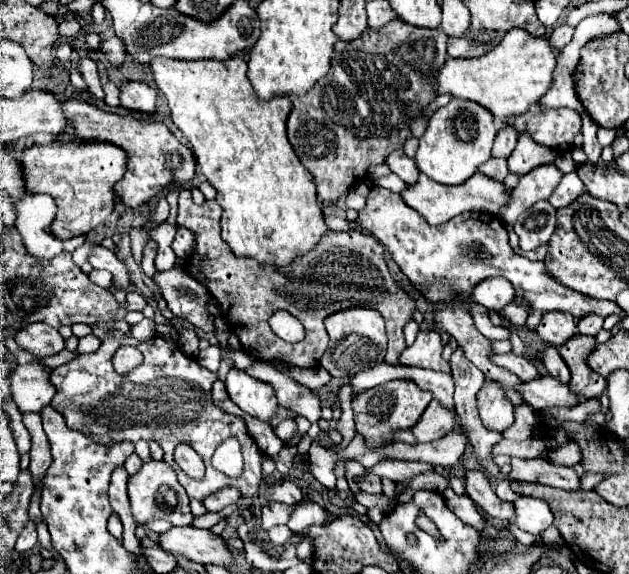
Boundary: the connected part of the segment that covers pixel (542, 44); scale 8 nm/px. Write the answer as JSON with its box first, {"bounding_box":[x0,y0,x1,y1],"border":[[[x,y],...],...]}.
{"bounding_box":[437,29,559,121],"border":[[[511,29],[509,33],[505,33],[503,41],[495,49],[485,53],[483,57],[477,57],[477,59],[451,59],[449,57],[445,61],[441,73],[437,75],[437,95],[449,93],[455,99],[475,101],[481,107],[489,109],[495,119],[505,121],[507,117],[525,113],[527,107],[535,99],[541,99],[547,93],[547,89],[551,87],[551,81],[553,81],[553,69],[557,65],[557,55],[559,53],[549,47],[549,41],[545,37],[531,37],[523,29]]]}

